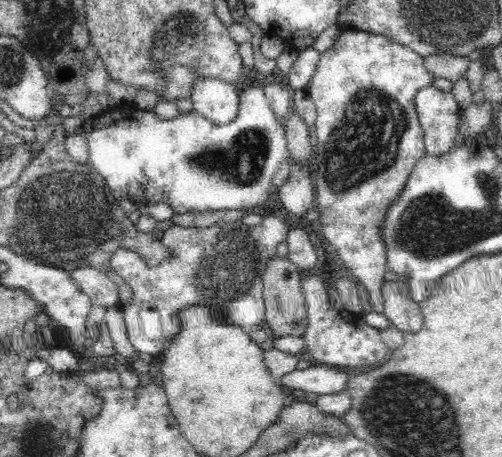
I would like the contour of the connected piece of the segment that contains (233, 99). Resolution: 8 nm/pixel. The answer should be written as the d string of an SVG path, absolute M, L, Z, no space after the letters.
M199 79L189 95L192 107L218 127L231 124L239 109L239 92L234 84L220 79Z

